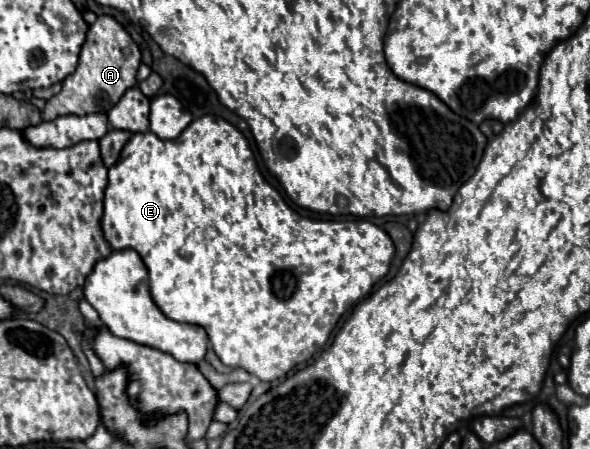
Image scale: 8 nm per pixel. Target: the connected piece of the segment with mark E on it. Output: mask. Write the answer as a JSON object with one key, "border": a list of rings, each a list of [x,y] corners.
{"border":[[[213,116],[193,120],[175,140],[163,142],[153,132],[133,134],[133,138],[121,150],[119,160],[109,168],[109,184],[105,188],[105,210],[101,226],[113,250],[133,248],[139,252],[149,270],[151,296],[167,318],[205,328],[211,348],[225,366],[243,368],[263,382],[285,378],[287,372],[291,372],[297,364],[307,362],[315,352],[319,352],[319,346],[325,346],[339,318],[359,300],[363,300],[373,290],[373,286],[387,274],[395,252],[391,238],[369,220],[311,220],[297,214],[291,206],[285,204],[285,200],[281,200],[281,194],[261,176],[245,136],[229,122]]]}

